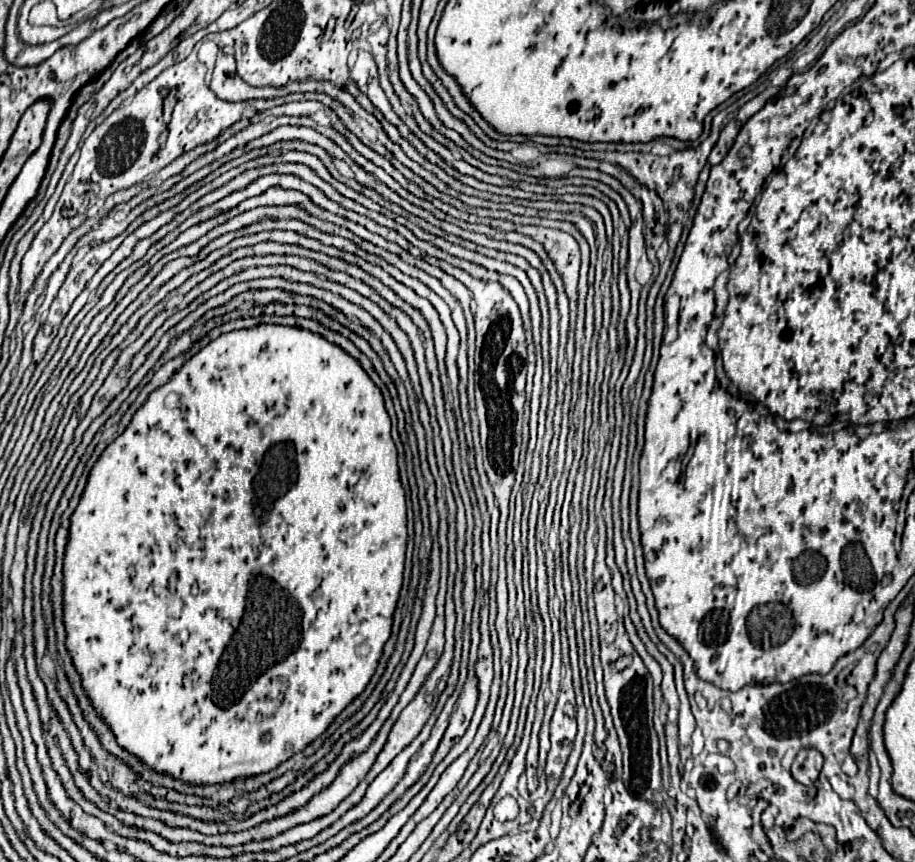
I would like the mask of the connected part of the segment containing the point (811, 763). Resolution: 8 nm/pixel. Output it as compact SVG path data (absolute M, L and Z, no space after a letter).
M802 748L792 764L792 776L804 784L804 786L810 786L816 782L820 770L822 770L822 754L814 748Z

